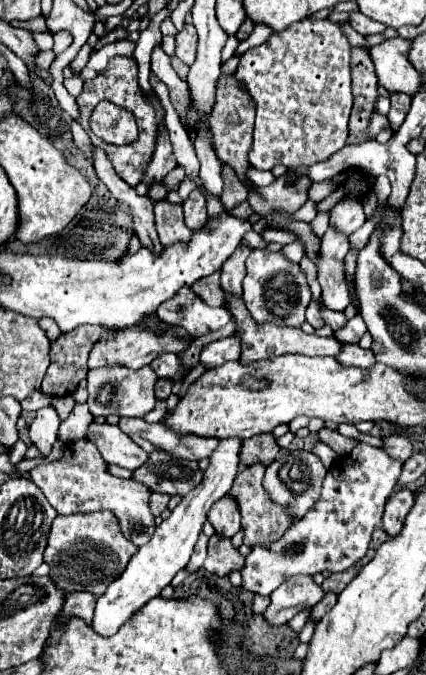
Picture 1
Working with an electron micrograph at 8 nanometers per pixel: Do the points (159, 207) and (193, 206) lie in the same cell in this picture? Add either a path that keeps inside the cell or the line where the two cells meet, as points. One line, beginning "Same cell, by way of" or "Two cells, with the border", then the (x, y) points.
Two cells, with the border (182, 205), (185, 225), (190, 230), (193, 231)

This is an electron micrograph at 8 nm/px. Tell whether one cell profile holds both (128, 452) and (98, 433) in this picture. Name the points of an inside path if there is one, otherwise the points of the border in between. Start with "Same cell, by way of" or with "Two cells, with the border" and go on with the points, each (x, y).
Same cell, by way of (114, 439)

